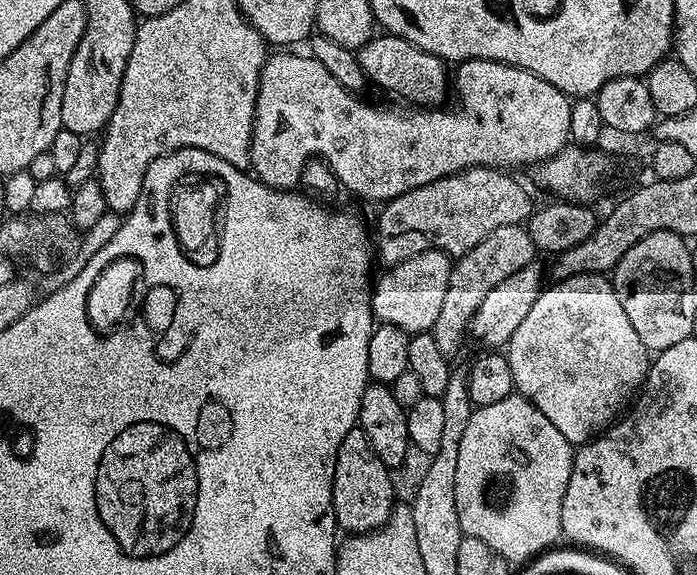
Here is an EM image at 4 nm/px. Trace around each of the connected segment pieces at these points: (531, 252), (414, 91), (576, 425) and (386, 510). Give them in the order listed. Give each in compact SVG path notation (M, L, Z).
M511 224L494 230L474 250L470 250L465 256L459 257L453 263L450 274L450 286L446 286L446 299L442 301L442 311L438 314L438 322L434 322L431 334L442 354L446 357L455 357L454 354L467 341L470 336L472 319L486 299L486 294L502 282L502 278L510 278L514 270L522 270L522 266L533 263L537 259L538 249L530 238L527 227L524 224Z
M387 34L373 35L356 52L356 60L362 66L365 77L380 88L401 96L401 101L412 106L440 106L450 96L450 68L434 54L406 42L406 38Z
M603 275L575 276L545 287L530 314L526 314L518 330L508 339L506 355L514 374L515 391L538 406L546 414L548 424L557 428L558 434L573 446L588 443L621 415L620 407L637 395L650 363L648 347L638 338L630 318L626 318L626 310L618 302L611 279Z
M359 426L350 430L338 446L338 458L334 462L334 482L332 483L332 513L336 515L337 525L345 528L345 533L359 534L373 532L387 524L392 517L392 509L397 503L395 490L392 489L392 473L374 454L370 438Z

